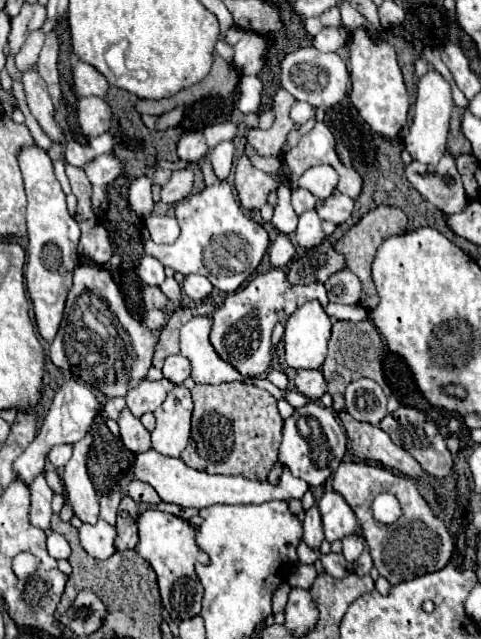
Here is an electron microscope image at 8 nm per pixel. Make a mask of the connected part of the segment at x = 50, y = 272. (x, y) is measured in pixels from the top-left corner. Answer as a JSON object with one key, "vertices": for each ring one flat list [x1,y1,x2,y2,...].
{"vertices":[[29,146,21,150,19,166,25,180,27,190,27,228,29,228,29,244,27,244,27,268,25,282,27,292,33,304,35,322,39,334,51,342,59,330,63,308,67,300,67,292,73,286,73,270,79,264,77,244,79,244,79,224,67,212,65,194,53,174,53,164,49,156,39,146]]}

